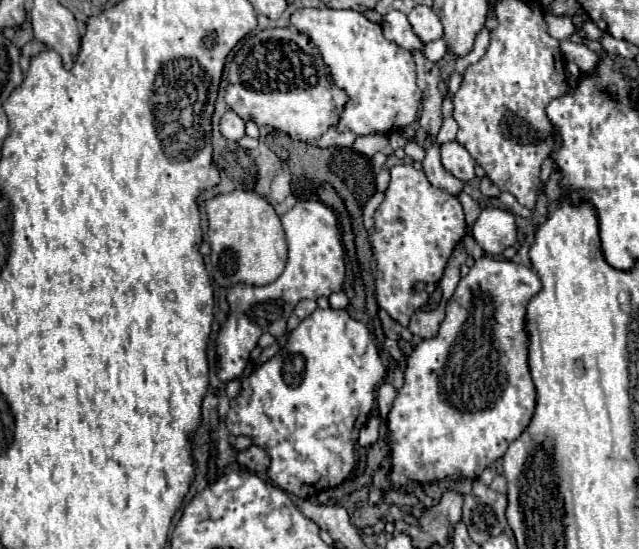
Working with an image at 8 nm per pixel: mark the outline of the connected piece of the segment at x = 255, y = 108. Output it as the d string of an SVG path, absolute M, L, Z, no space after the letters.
M264 29L256 35L250 35L242 47L236 51L226 85L226 103L232 111L236 111L244 121L254 121L256 125L270 125L278 131L288 133L292 139L314 143L318 141L328 127L336 125L340 119L340 111L344 111L348 103L348 93L336 83L332 83L330 71L318 51L318 47L306 35L296 29Z

